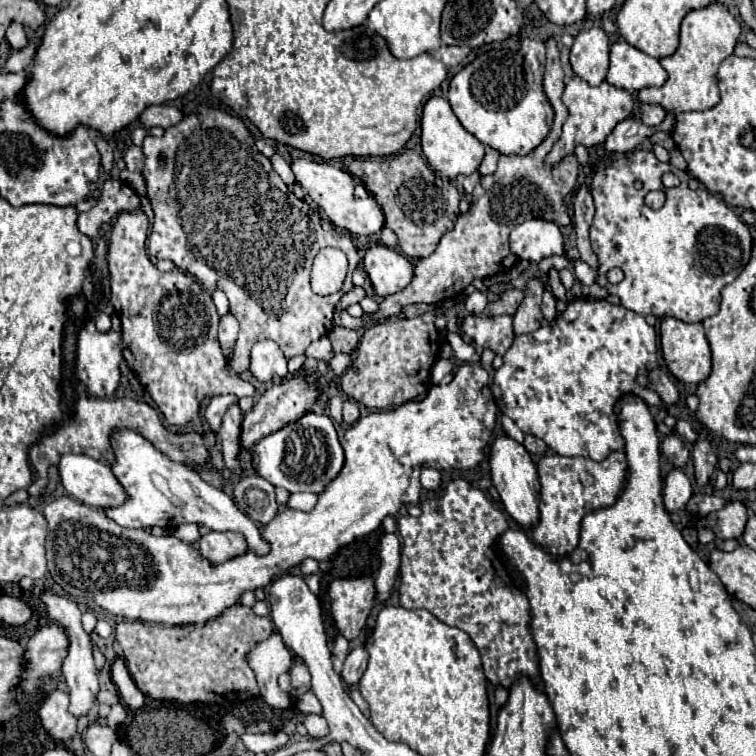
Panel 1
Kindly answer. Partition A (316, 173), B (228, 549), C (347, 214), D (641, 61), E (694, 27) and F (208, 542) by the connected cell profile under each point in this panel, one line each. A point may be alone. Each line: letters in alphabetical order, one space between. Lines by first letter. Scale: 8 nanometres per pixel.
A C
B F
D
E

